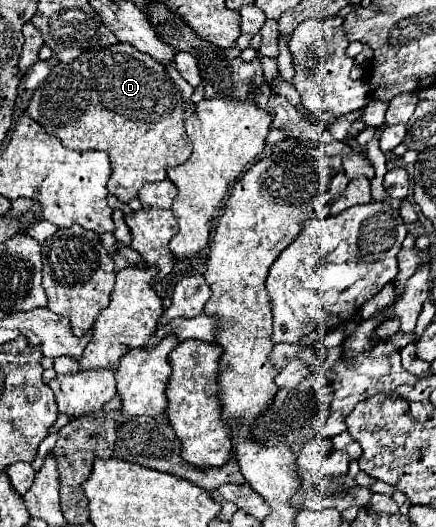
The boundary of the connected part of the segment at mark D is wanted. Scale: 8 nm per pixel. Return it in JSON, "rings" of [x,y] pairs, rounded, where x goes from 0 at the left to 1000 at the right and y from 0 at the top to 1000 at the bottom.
{"rings":[[[298,83],[197,95],[170,118],[124,125],[115,144],[78,175],[60,213],[110,254],[138,262],[151,281],[239,285],[257,311],[248,364],[275,383],[312,376],[326,349],[376,342],[385,315],[413,315],[440,292],[440,273],[422,247],[422,190],[408,163],[394,156],[372,121],[353,118],[349,106],[317,99]]]}

